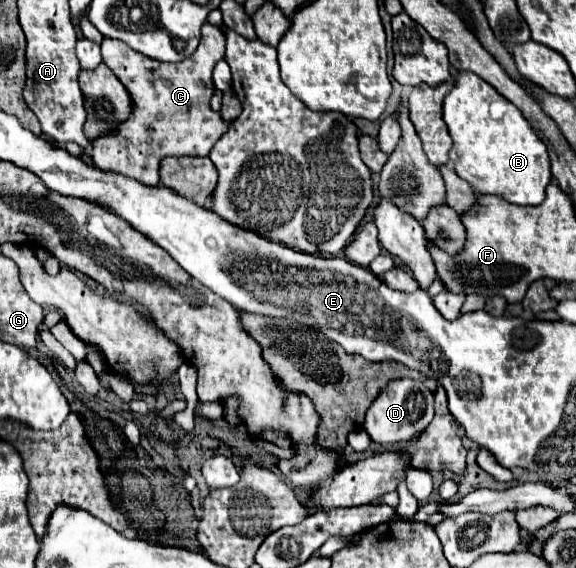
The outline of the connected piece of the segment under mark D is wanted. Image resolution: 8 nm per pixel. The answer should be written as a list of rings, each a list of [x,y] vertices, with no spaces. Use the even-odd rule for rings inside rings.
[[[403,378],[391,380],[391,384],[387,384],[387,388],[383,388],[383,392],[375,398],[371,408],[367,410],[363,430],[371,434],[373,442],[395,444],[413,440],[429,426],[431,420],[433,420],[433,392],[417,380]]]

